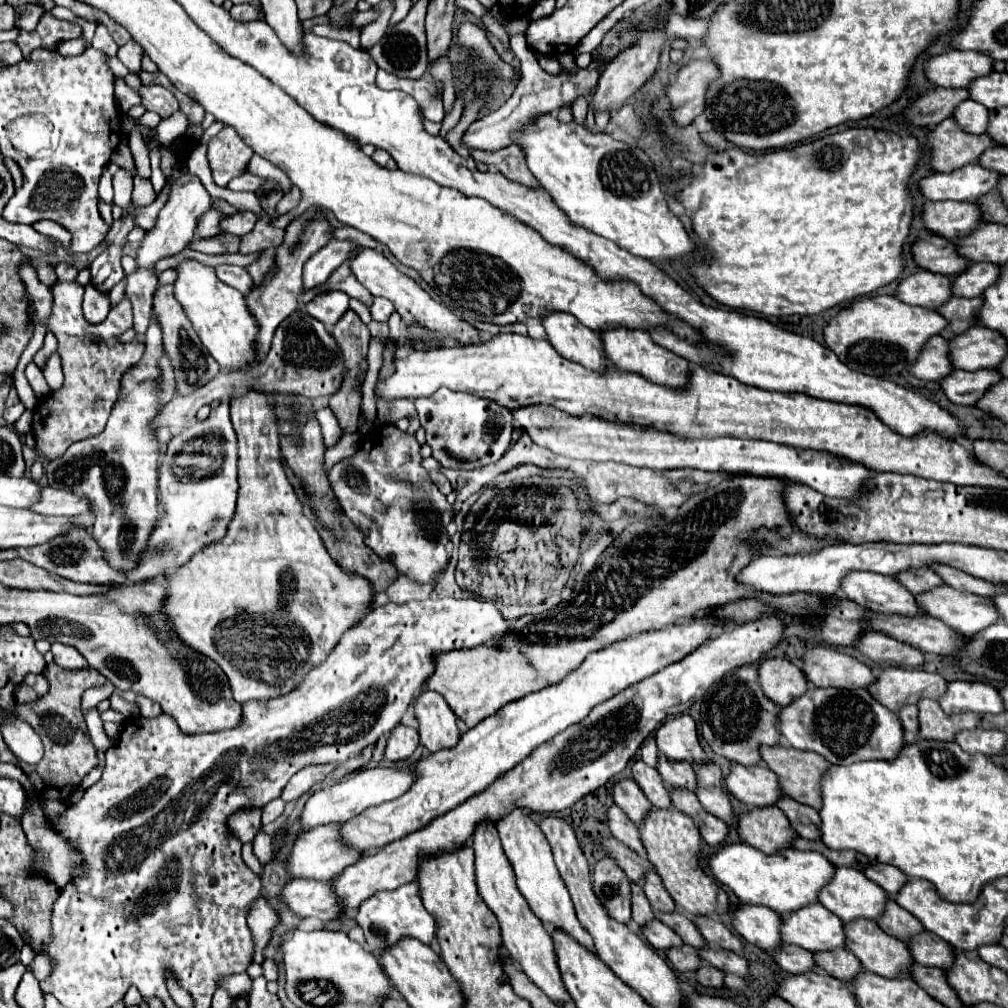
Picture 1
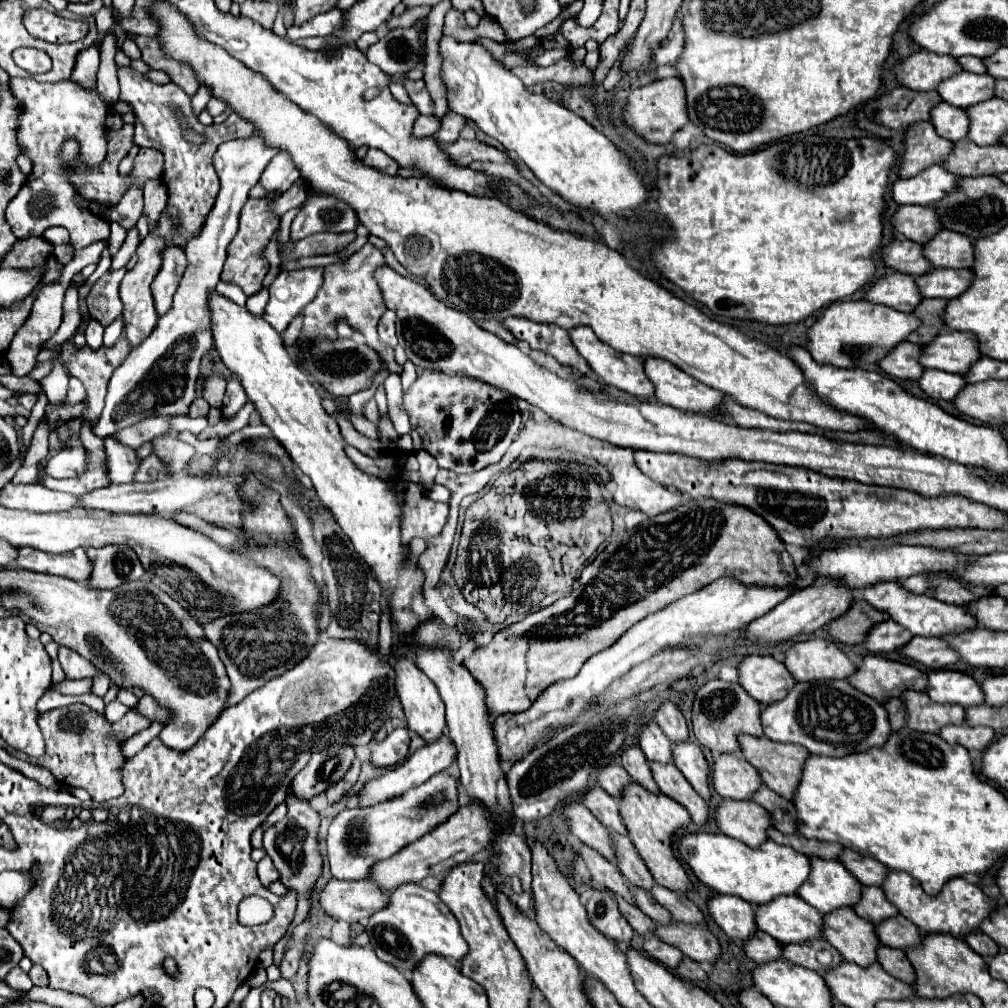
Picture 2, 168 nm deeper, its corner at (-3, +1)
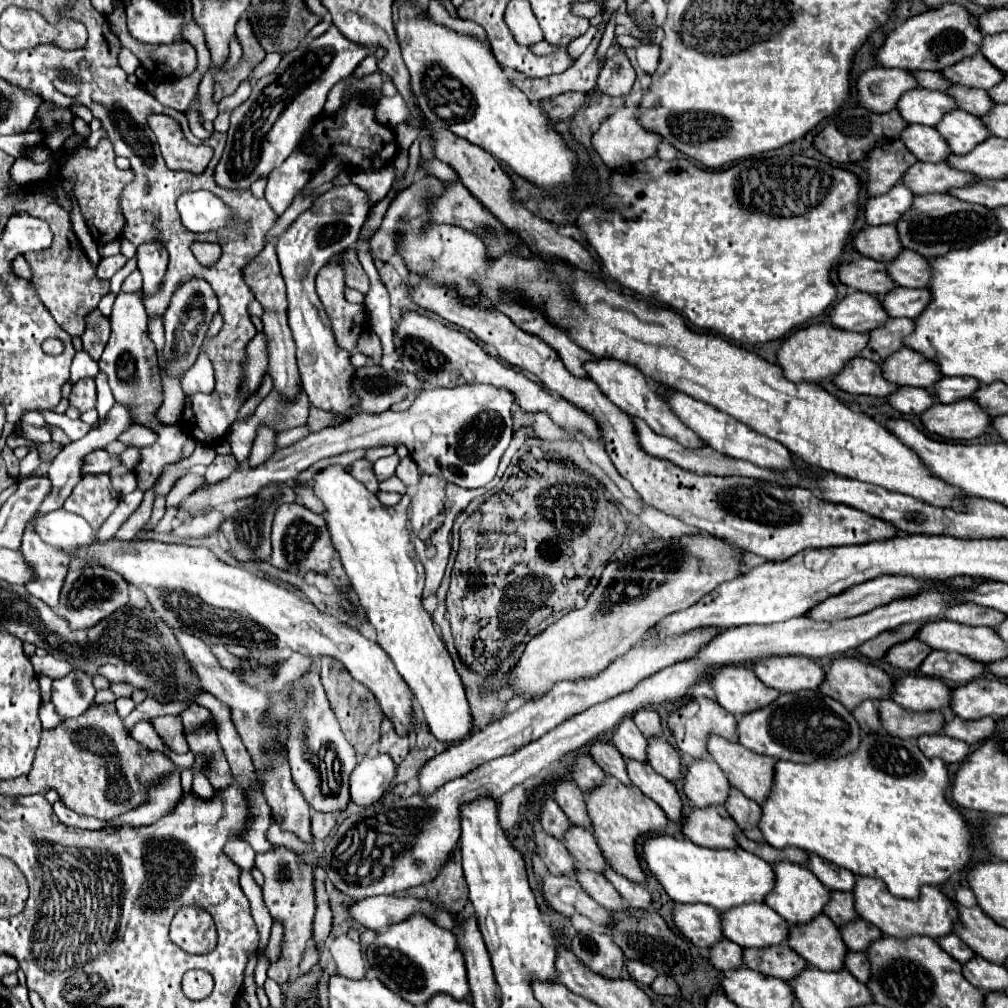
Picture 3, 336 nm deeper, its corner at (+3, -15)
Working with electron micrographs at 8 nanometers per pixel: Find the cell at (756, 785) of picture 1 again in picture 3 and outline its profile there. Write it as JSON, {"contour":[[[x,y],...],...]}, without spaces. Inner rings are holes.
{"contour":[[[704,756],[688,762],[682,790],[694,806],[702,808],[710,804],[724,804],[730,784],[716,762],[710,756]]]}

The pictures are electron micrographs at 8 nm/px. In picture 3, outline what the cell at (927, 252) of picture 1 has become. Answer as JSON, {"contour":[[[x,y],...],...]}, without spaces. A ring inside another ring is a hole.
{"contour":[[[868,258],[840,264],[838,280],[854,290],[872,292],[874,296],[882,296],[894,288],[894,282],[886,276],[886,264]]]}

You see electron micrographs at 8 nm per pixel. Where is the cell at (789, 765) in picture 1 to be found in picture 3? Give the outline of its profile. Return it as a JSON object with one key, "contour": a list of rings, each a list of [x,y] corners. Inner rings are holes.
{"contour":[[[720,736],[708,738],[708,752],[726,774],[730,786],[758,804],[766,800],[774,780],[774,758],[760,756],[742,744]]]}

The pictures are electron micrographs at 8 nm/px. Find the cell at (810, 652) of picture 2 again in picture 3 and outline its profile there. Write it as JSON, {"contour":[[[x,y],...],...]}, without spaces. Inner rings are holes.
{"contour":[[[804,656],[762,658],[752,666],[754,674],[778,692],[800,692],[818,688],[824,680],[824,670]]]}

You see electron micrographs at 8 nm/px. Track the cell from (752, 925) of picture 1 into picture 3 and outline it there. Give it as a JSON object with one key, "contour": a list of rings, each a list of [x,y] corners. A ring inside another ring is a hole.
{"contour":[[[676,904],[672,916],[678,932],[698,948],[710,948],[722,940],[720,912],[708,904]]]}

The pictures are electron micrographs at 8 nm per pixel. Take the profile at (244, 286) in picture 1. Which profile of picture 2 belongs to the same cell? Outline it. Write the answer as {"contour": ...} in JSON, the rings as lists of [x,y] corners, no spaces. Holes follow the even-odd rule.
{"contour":[[[220,280],[220,284],[216,286],[216,292],[224,294],[226,298],[234,300],[236,304],[244,304],[244,302],[246,302],[246,294],[238,288],[238,284],[226,284],[224,280]]]}

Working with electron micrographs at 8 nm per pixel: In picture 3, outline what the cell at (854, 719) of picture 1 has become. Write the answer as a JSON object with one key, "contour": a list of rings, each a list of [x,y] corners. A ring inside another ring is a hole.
{"contour":[[[804,690],[794,694],[780,694],[772,704],[738,718],[738,742],[758,754],[778,760],[812,762],[844,756],[854,752],[860,744],[860,726],[854,716],[840,702],[822,692]]]}

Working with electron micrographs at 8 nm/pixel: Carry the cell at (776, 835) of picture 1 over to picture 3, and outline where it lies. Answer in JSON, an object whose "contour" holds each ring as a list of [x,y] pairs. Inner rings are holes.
{"contour":[[[720,804],[692,808],[682,822],[682,834],[706,848],[738,848],[734,840],[736,830],[738,826]]]}

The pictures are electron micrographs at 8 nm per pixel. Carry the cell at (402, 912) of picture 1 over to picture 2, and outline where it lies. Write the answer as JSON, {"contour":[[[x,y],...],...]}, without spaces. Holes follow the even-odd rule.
{"contour":[[[420,884],[398,886],[392,892],[388,908],[382,908],[368,918],[366,934],[370,938],[370,948],[380,956],[380,960],[396,966],[402,974],[410,974],[428,952],[454,960],[462,960],[468,952],[468,944],[460,934],[454,914],[440,902],[436,892],[430,892]]]}

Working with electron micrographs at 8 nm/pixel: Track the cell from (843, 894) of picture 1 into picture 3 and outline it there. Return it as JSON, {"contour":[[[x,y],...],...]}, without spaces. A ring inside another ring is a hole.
{"contour":[[[782,860],[780,864],[772,864],[774,866],[774,876],[776,876],[776,884],[772,888],[772,892],[764,898],[764,904],[768,904],[774,912],[778,912],[784,920],[788,920],[788,924],[802,924],[812,920],[816,914],[822,912],[824,904],[830,898],[830,890],[824,888],[824,884],[820,884],[820,880],[806,868],[806,866],[798,866],[798,864],[788,864],[786,860]]]}

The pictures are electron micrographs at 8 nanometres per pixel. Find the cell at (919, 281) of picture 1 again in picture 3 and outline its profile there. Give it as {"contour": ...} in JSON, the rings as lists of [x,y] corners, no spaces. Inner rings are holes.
{"contour":[[[852,292],[840,300],[828,314],[828,324],[848,332],[870,332],[888,320],[876,296],[866,292]]]}

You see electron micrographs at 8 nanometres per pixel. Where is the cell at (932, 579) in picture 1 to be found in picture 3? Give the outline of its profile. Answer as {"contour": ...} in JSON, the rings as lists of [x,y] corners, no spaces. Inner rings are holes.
{"contour":[[[974,604],[946,608],[946,616],[950,620],[966,624],[966,626],[990,626],[990,628],[996,628],[996,624],[1004,622],[1004,618],[1006,618],[1006,614],[1002,614],[994,608],[984,608],[984,606],[974,606]]]}

